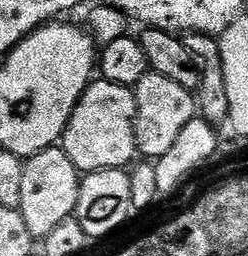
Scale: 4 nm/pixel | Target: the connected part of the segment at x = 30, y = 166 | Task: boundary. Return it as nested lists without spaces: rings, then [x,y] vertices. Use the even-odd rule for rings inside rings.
[[[62,147],[46,148],[36,156],[26,157],[21,206],[17,211],[25,218],[25,226],[29,226],[32,238],[48,236],[58,223],[75,215],[80,179],[79,169],[69,162],[69,154],[65,154]]]

